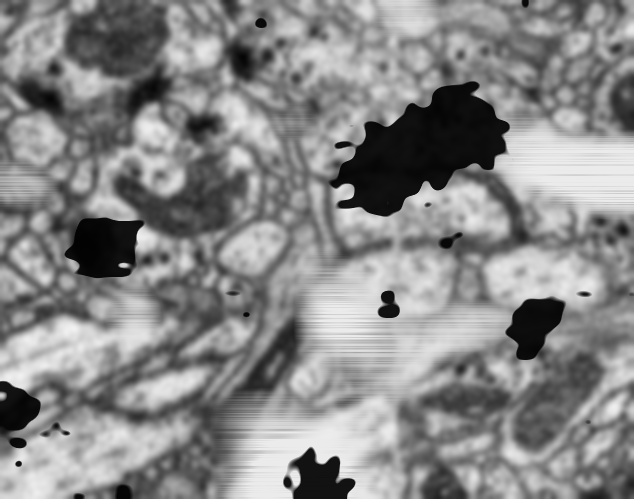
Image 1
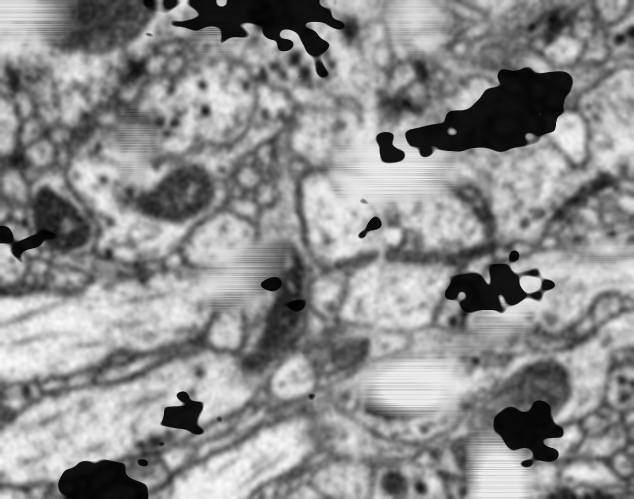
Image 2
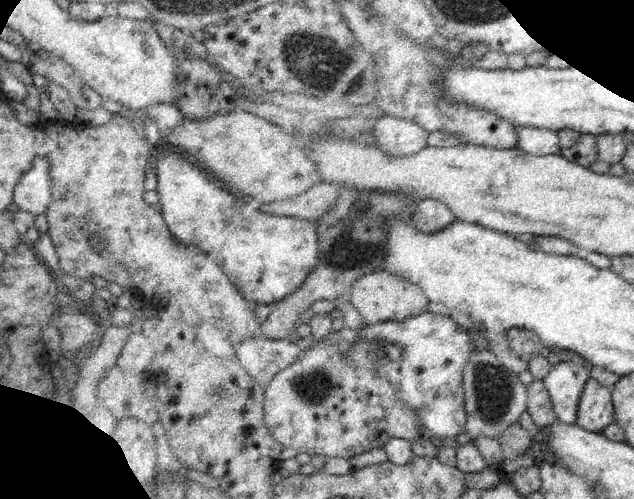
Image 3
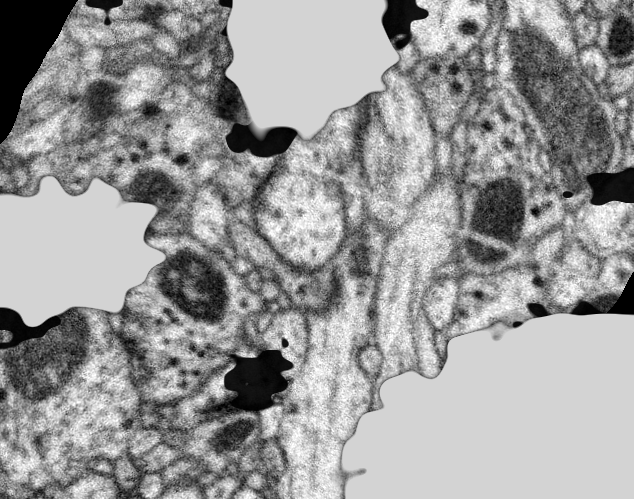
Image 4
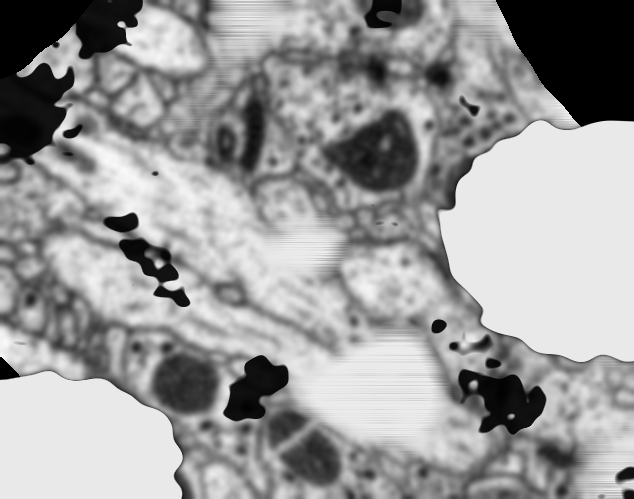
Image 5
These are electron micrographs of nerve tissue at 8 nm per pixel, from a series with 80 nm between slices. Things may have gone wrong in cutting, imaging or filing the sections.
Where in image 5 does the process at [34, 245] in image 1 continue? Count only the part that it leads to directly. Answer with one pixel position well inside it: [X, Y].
[140, 104]

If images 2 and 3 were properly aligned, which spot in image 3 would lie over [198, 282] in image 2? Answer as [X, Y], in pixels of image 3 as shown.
[424, 274]

